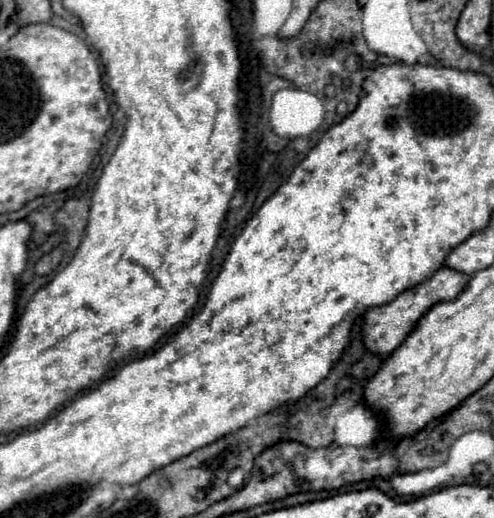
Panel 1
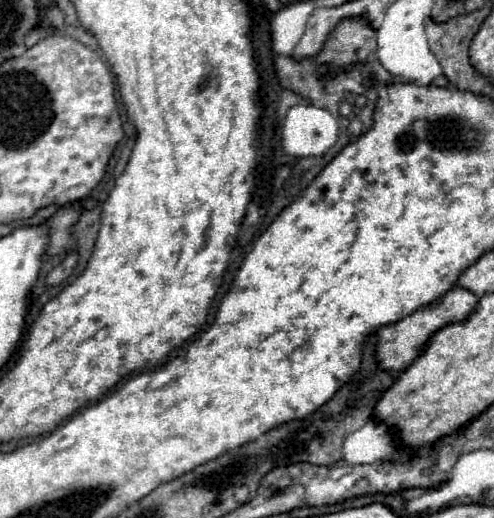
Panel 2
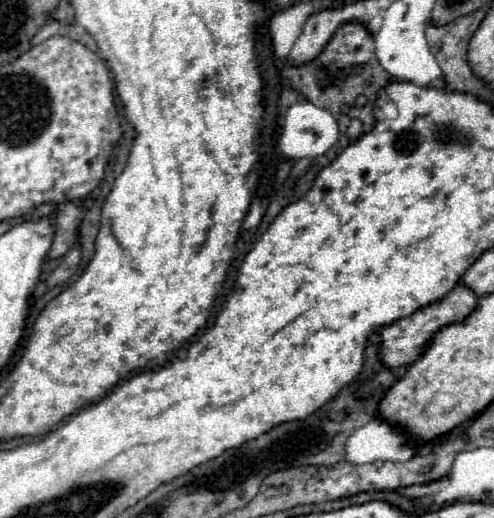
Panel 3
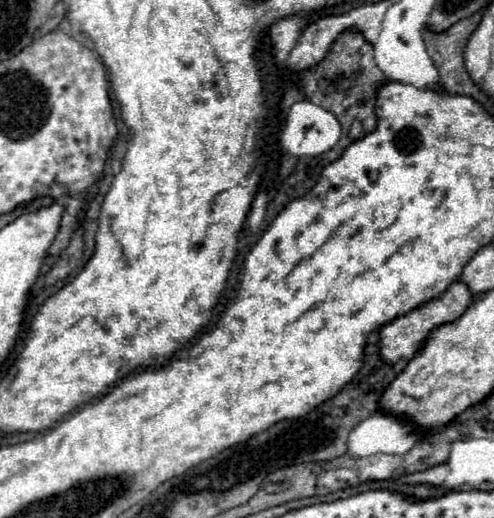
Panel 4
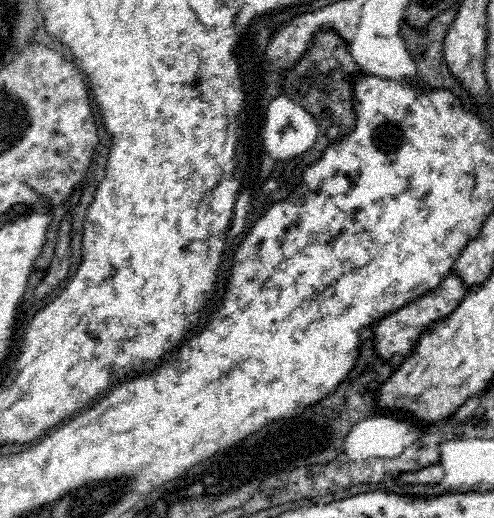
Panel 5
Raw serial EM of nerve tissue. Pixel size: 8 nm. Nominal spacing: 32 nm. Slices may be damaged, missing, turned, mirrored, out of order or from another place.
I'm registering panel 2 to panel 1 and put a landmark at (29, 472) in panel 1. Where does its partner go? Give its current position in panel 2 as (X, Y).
(34, 483)

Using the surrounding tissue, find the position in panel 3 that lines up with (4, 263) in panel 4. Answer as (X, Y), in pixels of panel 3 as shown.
(5, 268)

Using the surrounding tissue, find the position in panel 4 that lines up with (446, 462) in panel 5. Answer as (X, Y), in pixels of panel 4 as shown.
(452, 460)

